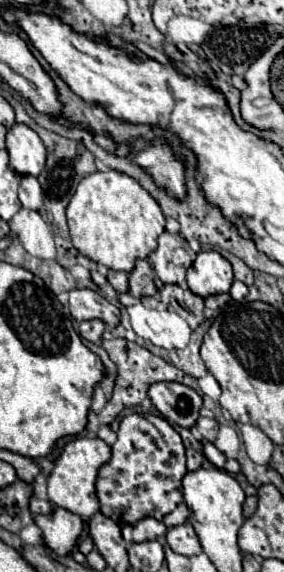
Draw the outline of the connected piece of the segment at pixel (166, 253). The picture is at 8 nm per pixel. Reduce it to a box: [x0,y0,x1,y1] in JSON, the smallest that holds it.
[147,232,187,290]

